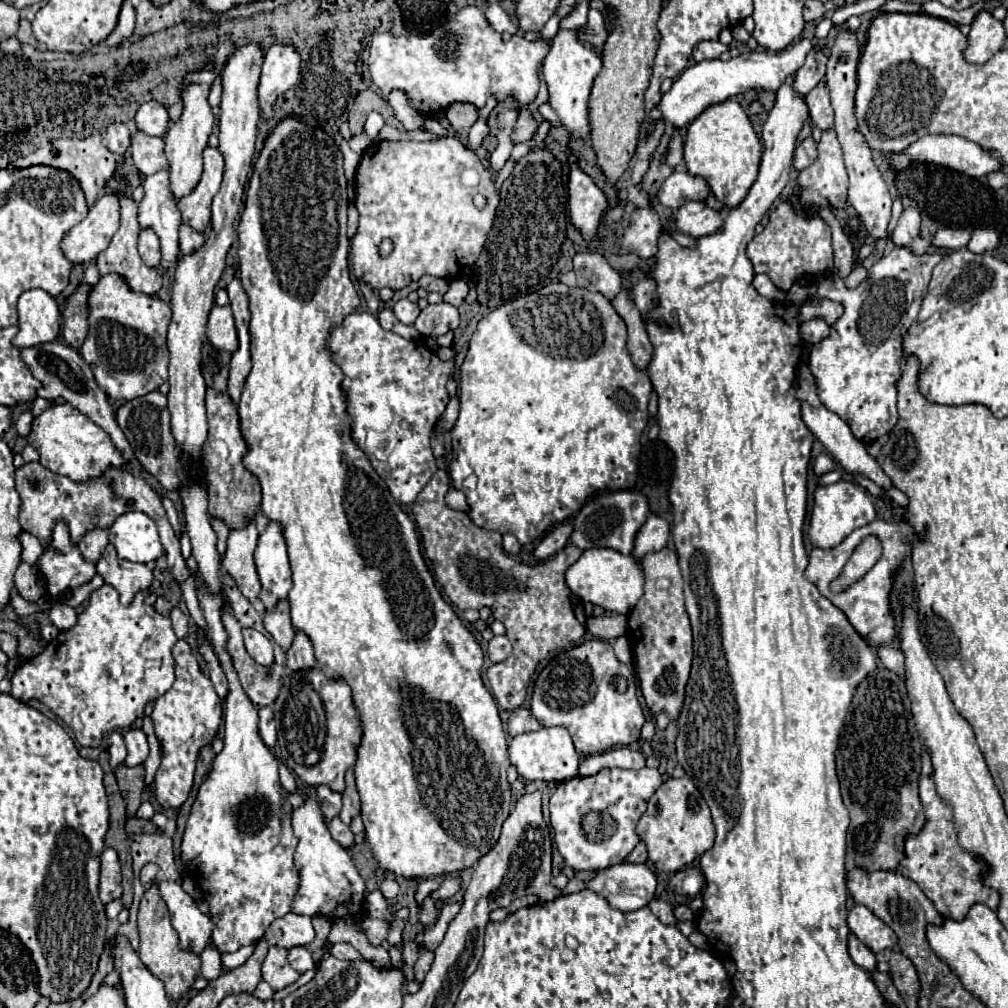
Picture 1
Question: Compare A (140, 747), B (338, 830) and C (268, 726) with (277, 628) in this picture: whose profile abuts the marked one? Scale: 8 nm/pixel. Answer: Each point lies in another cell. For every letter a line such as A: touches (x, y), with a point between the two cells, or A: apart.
A: apart
B: apart
C: apart

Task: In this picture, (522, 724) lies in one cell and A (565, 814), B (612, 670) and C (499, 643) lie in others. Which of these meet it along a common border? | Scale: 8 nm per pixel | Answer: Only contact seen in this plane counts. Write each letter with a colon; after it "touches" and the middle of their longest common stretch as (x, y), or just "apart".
A: apart
B: touches (534, 717)
C: apart

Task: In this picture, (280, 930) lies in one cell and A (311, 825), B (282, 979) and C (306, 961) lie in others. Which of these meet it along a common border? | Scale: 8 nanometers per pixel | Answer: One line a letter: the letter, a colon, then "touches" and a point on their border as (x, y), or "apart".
A: touches (301, 913)
B: touches (279, 947)
C: touches (297, 945)

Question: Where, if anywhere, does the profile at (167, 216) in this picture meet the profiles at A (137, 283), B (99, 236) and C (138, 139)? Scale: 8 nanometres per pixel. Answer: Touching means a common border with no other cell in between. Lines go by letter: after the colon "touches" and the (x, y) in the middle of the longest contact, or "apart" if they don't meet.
A: touches (137, 217)
B: apart
C: touches (155, 171)

